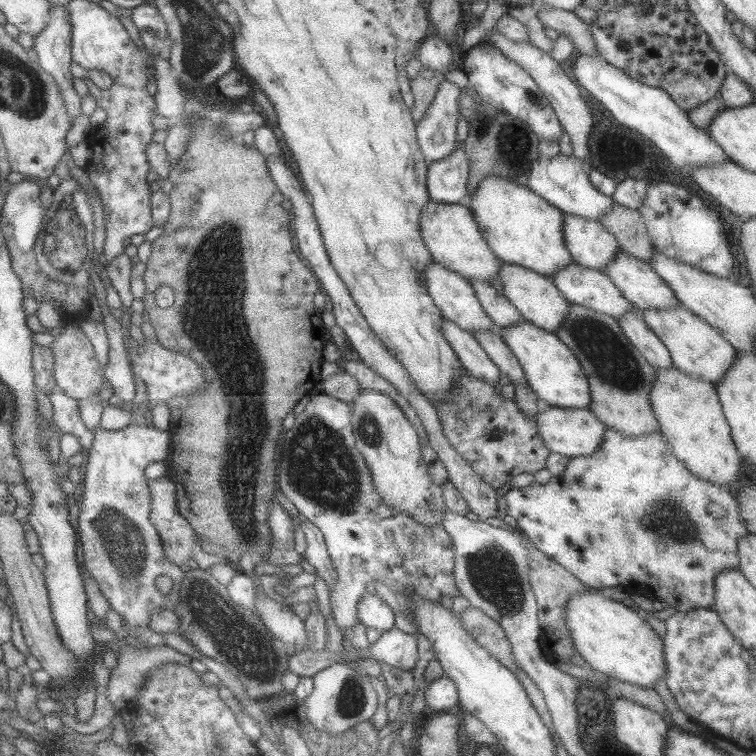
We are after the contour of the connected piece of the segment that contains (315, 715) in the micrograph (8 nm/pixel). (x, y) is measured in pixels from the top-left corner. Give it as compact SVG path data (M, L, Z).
M339 662L313 677L313 693L305 699L308 719L317 730L340 736L354 726L372 720L380 706L380 696L372 684L370 676L362 669L355 669L346 662Z

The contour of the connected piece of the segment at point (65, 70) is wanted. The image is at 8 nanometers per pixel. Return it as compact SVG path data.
M66 5L53 8L51 16L53 18L48 29L42 35L35 38L34 48L39 54L40 65L59 82L68 104L68 110L70 110L70 117L73 119L73 122L76 122L76 118L84 116L84 108L82 108L84 106L82 104L84 97L76 89L76 85L74 84L75 77L72 74L72 62L75 62L73 58L74 24L72 14L69 6Z

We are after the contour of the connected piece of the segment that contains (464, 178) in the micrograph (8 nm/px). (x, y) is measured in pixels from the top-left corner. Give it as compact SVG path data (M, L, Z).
M457 142L456 152L444 160L431 162L429 173L429 189L433 200L444 204L466 204L469 196L468 181L470 178L470 160L466 154L465 146Z

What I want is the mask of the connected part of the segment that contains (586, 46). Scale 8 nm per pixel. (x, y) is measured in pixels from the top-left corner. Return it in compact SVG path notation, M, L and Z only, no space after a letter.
M537 8L537 19L544 28L556 30L560 35L568 36L572 40L574 49L582 55L594 57L599 55L597 52L596 42L590 27L583 22L572 11L559 10L556 8Z

